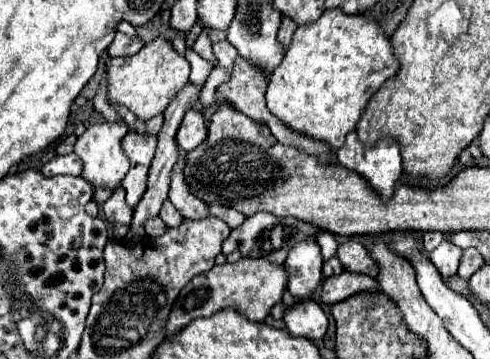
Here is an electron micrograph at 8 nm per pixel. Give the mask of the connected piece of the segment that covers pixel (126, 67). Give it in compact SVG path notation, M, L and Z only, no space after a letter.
M154 39L146 43L136 55L124 59L110 59L106 69L108 79L108 103L128 107L136 117L148 121L154 115L164 113L168 103L176 97L176 93L188 83L190 63L178 55L170 41Z

